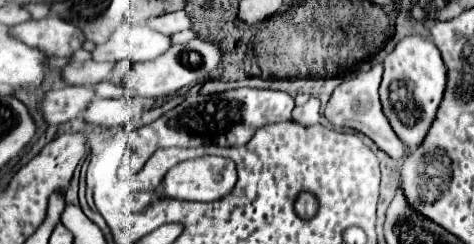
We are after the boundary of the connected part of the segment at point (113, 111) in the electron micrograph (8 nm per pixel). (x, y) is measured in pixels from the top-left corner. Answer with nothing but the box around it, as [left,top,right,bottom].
[83,98,147,128]

